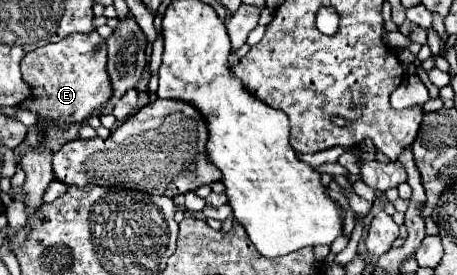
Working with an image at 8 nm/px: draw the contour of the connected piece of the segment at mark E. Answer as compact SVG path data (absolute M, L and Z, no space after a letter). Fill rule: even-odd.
M98 32L70 34L56 44L36 48L22 58L20 66L22 78L32 86L32 94L36 98L28 110L38 114L38 122L80 122L84 116L90 116L92 110L100 108L102 102L108 100L108 94L112 94L106 74L106 40L100 38Z

